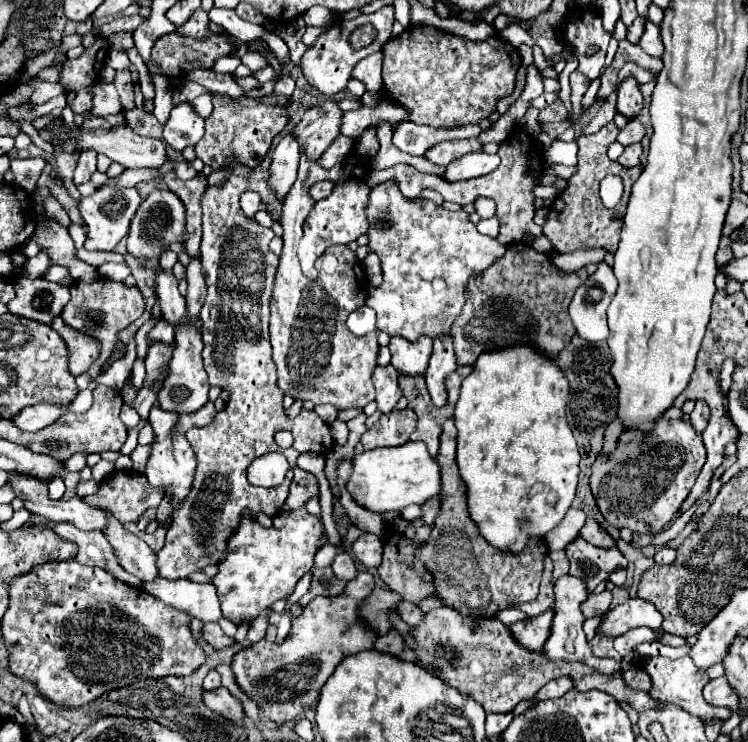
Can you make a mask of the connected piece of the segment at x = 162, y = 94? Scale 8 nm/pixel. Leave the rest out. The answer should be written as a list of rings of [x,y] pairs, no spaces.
[[[154,76],[154,88],[156,88],[156,98],[154,98],[154,116],[158,118],[160,126],[164,126],[168,122],[170,110],[174,108],[172,104],[172,90],[168,86],[168,82],[162,76]]]

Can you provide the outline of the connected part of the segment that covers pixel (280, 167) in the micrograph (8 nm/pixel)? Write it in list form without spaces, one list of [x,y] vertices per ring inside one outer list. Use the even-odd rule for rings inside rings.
[[[292,134],[284,136],[280,144],[272,152],[272,162],[270,162],[270,190],[276,196],[276,200],[284,202],[284,196],[290,192],[292,184],[296,182],[296,172],[298,172],[298,142],[292,140]]]

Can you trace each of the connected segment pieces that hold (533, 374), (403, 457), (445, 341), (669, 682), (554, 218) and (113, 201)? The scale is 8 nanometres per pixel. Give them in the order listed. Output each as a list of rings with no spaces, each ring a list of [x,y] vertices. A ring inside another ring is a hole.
[[[514,346],[506,350],[496,350],[496,352],[484,352],[478,362],[474,364],[474,372],[462,380],[460,388],[460,398],[456,402],[456,428],[458,428],[458,452],[456,452],[456,462],[460,476],[466,484],[466,502],[468,502],[468,512],[474,524],[478,526],[480,534],[492,544],[494,548],[506,552],[506,554],[520,554],[530,538],[544,538],[568,512],[574,494],[576,494],[576,484],[578,484],[578,462],[580,462],[580,452],[576,446],[576,440],[572,436],[572,430],[566,422],[566,402],[568,402],[568,380],[564,372],[548,360],[544,354],[536,352],[530,346]]]
[[[408,442],[400,448],[376,448],[352,458],[352,474],[346,482],[352,500],[376,514],[402,510],[410,504],[424,504],[440,492],[440,466],[428,454],[424,442]]]
[[[444,336],[444,338],[438,338],[434,342],[434,352],[432,352],[432,358],[430,358],[430,364],[428,364],[428,370],[424,372],[424,378],[426,378],[426,388],[428,388],[428,394],[434,402],[434,406],[446,406],[446,378],[450,372],[456,370],[456,356],[454,356],[454,350],[452,350],[452,340],[450,336]]]
[[[648,656],[648,658],[640,660],[638,666],[644,668],[644,672],[648,672],[650,680],[652,680],[650,696],[654,700],[658,700],[658,702],[674,702],[680,708],[684,708],[686,712],[690,712],[692,716],[698,716],[702,720],[708,720],[708,718],[728,720],[730,718],[730,712],[726,708],[716,708],[716,706],[708,704],[702,698],[702,688],[708,684],[710,678],[706,676],[704,670],[696,668],[688,656],[682,656],[678,660],[670,660],[670,658],[664,658],[664,656]]]
[[[614,122],[606,124],[596,134],[580,136],[576,172],[570,176],[568,188],[556,196],[554,204],[550,206],[548,220],[542,226],[544,236],[552,242],[552,248],[556,252],[572,252],[576,248],[586,248],[586,250],[588,248],[604,248],[606,252],[614,252],[616,250],[620,228],[622,228],[622,218],[624,218],[628,196],[630,196],[630,188],[638,180],[638,176],[642,172],[640,166],[624,168],[624,166],[620,166],[618,162],[612,162],[606,156],[606,150],[616,140],[616,136],[618,136],[618,128],[616,128]],[[608,174],[616,174],[616,176],[620,176],[624,180],[624,196],[618,202],[618,206],[614,206],[614,208],[606,208],[600,202],[600,196],[598,196],[598,184]]]
[[[106,186],[106,188],[100,188],[96,194],[92,194],[88,198],[82,198],[78,208],[80,208],[82,220],[86,224],[84,248],[86,250],[102,250],[102,252],[114,250],[114,246],[122,240],[122,236],[126,236],[138,206],[140,206],[140,194],[138,194],[136,188],[116,190],[116,188]]]

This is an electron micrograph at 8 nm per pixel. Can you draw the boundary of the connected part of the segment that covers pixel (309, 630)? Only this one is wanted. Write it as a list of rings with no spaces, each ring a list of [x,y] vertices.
[[[366,570],[358,572],[346,584],[344,594],[326,598],[316,596],[298,618],[292,620],[290,636],[278,646],[274,642],[260,640],[250,648],[240,650],[232,660],[232,672],[238,686],[266,712],[266,718],[284,724],[298,720],[310,702],[316,702],[318,690],[330,678],[334,668],[348,656],[374,646],[378,634],[366,632],[368,628],[360,624],[356,616],[358,604],[372,592],[374,578]]]

